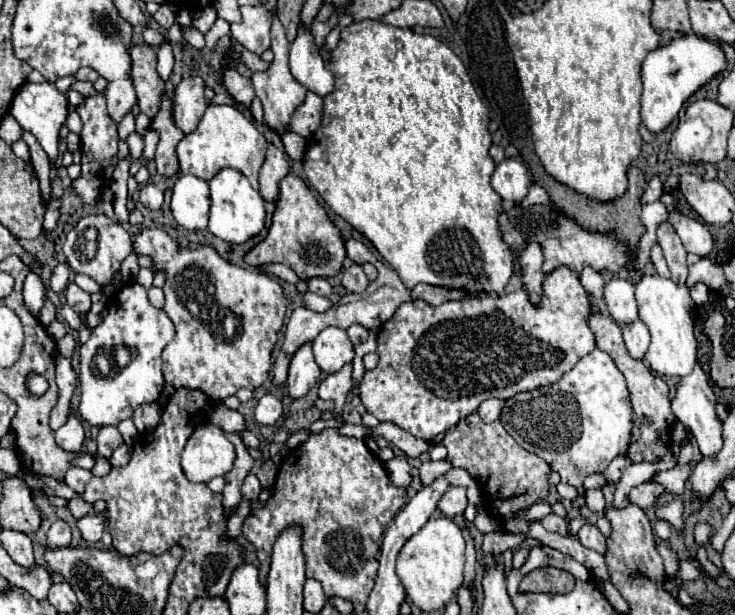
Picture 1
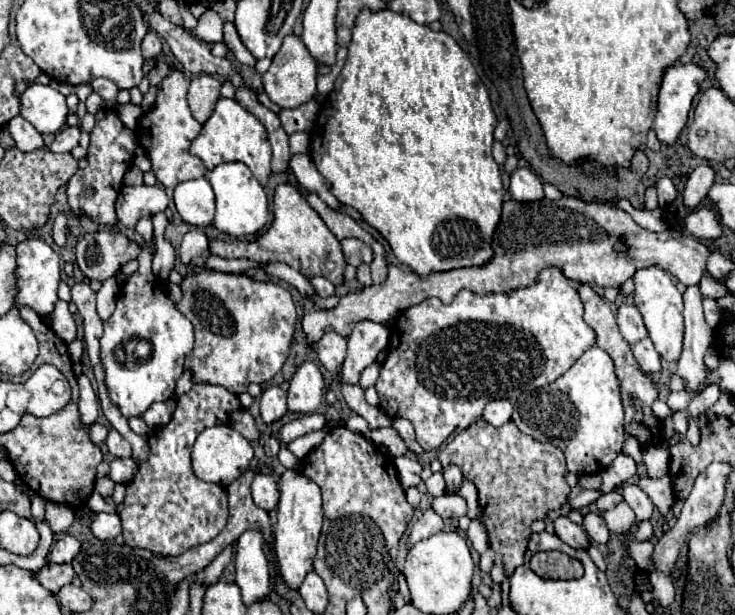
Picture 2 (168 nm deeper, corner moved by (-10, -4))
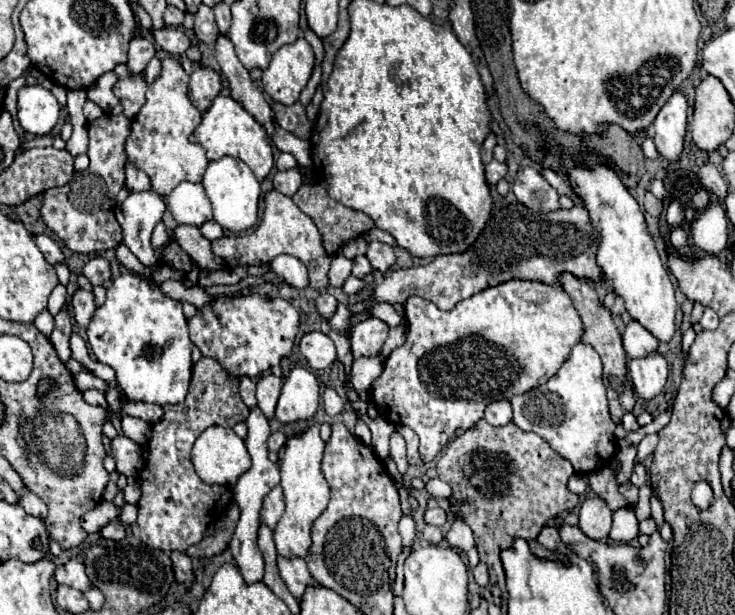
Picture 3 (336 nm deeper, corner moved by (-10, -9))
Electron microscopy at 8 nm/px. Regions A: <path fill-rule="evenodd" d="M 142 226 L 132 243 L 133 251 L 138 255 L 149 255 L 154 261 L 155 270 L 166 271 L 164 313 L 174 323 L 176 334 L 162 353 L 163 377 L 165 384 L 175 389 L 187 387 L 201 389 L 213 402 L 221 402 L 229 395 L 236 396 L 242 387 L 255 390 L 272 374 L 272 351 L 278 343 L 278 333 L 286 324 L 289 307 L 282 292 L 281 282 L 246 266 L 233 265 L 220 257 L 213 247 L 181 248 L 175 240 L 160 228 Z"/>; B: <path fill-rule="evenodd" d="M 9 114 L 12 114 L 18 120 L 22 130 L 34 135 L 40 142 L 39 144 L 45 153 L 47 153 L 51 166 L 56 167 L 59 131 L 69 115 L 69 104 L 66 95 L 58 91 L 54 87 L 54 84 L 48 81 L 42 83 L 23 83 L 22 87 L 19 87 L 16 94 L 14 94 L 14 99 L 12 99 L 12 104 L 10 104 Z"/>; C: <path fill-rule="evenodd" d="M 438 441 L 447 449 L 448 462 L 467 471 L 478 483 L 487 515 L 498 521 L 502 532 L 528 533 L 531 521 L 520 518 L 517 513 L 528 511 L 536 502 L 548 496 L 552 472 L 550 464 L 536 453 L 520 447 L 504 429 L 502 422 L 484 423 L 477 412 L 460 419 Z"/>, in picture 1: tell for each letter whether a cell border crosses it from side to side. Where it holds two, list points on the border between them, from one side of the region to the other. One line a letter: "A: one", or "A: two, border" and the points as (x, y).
A: one
B: one
C: one

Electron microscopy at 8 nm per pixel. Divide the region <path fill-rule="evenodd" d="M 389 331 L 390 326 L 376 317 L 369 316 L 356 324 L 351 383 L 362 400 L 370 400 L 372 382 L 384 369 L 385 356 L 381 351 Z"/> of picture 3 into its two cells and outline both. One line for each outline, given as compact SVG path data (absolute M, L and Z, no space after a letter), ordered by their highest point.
M376 317L366 318L356 324L356 340L352 340L353 358L374 356L382 351L382 346L390 326Z
M382 353L353 358L351 383L362 400L370 400L372 382L382 374L384 363Z

